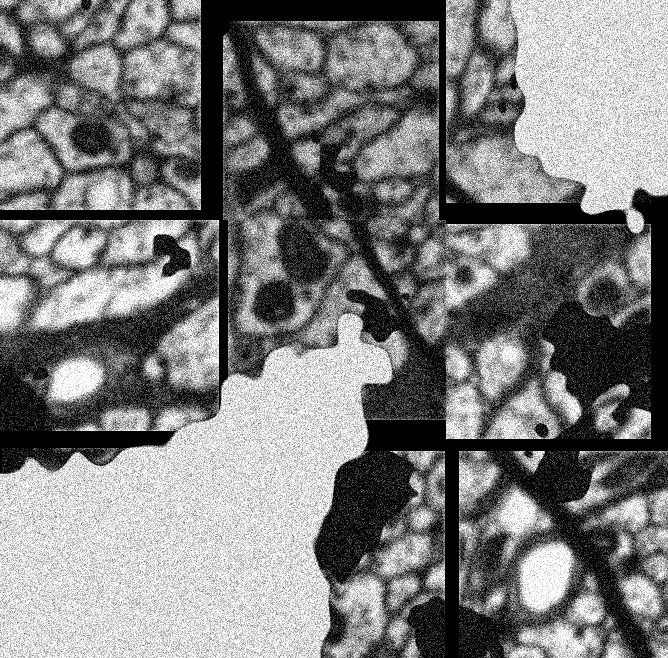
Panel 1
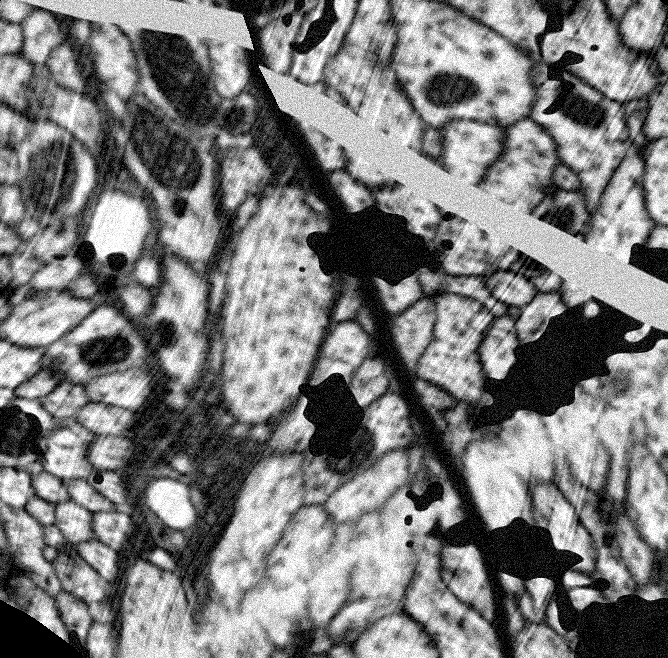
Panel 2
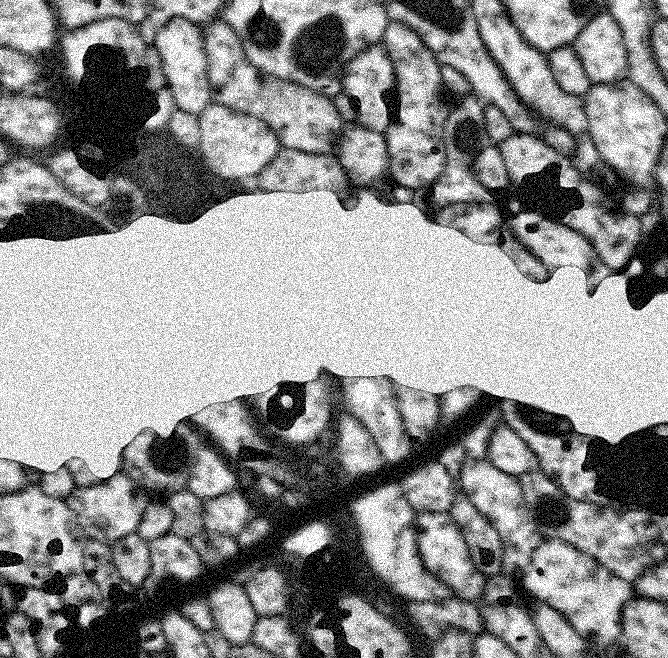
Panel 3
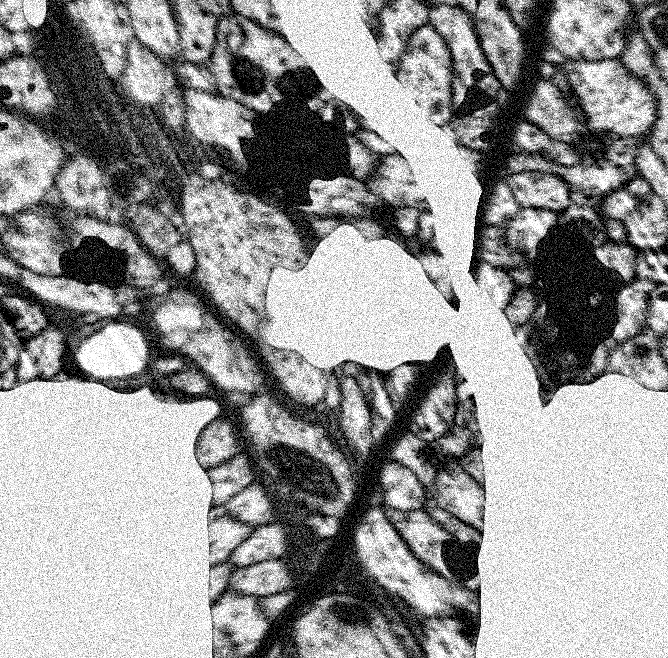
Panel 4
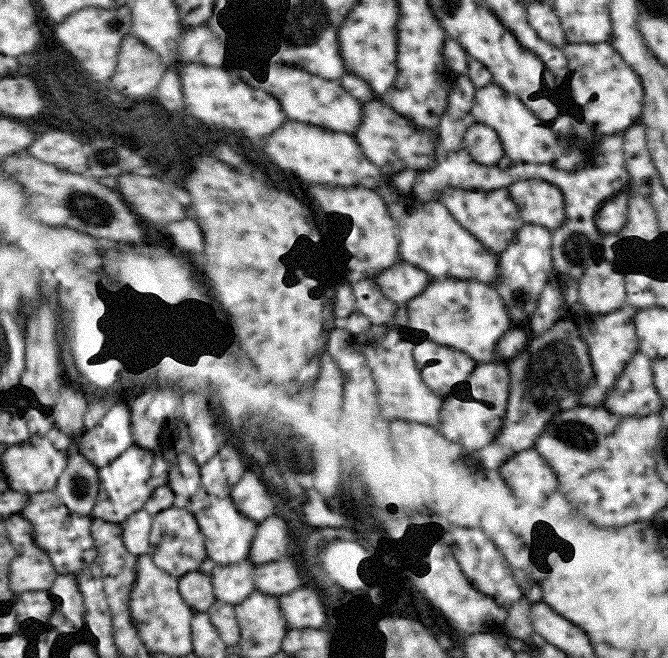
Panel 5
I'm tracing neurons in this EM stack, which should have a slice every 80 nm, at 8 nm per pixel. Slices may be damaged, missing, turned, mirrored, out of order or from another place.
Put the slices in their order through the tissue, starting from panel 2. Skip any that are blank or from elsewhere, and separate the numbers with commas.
2, 3, 1, 5, 4

